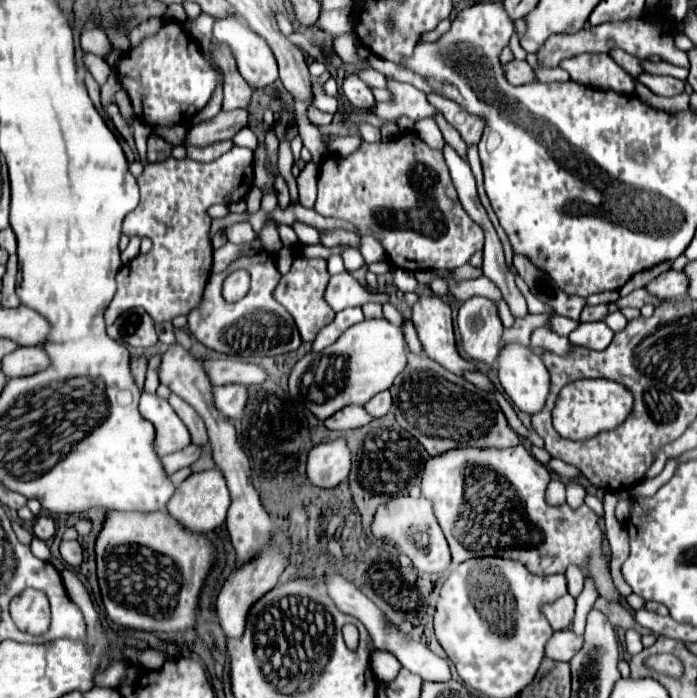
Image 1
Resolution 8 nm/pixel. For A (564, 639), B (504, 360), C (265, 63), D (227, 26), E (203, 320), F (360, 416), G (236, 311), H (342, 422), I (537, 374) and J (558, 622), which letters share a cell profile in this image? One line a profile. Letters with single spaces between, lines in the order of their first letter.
A
B I
C D
E G
F H
J

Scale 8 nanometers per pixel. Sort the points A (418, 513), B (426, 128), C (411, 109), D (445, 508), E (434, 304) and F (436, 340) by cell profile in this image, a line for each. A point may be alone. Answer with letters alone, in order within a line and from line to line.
A
B
C
D
E F

